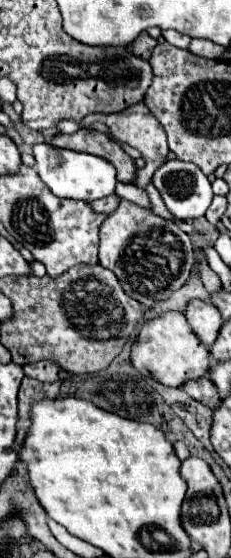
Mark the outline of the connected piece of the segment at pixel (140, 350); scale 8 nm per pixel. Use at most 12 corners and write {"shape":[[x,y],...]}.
{"shape":[[161,314],[141,328],[131,362],[171,388],[203,378],[207,346],[187,318]]}

